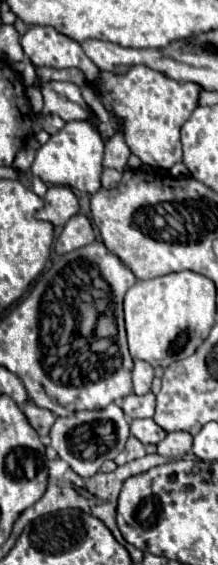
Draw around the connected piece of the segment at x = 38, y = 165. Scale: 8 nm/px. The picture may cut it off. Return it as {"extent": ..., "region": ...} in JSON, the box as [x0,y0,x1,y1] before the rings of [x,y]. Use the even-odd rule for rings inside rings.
{"extent":[31,123,103,193],"region":[[[65,123],[65,127],[51,135],[45,145],[39,147],[31,173],[41,177],[45,183],[53,185],[67,185],[79,191],[97,193],[101,189],[99,179],[91,179],[91,163],[89,161],[103,161],[103,139],[89,123]]]}

